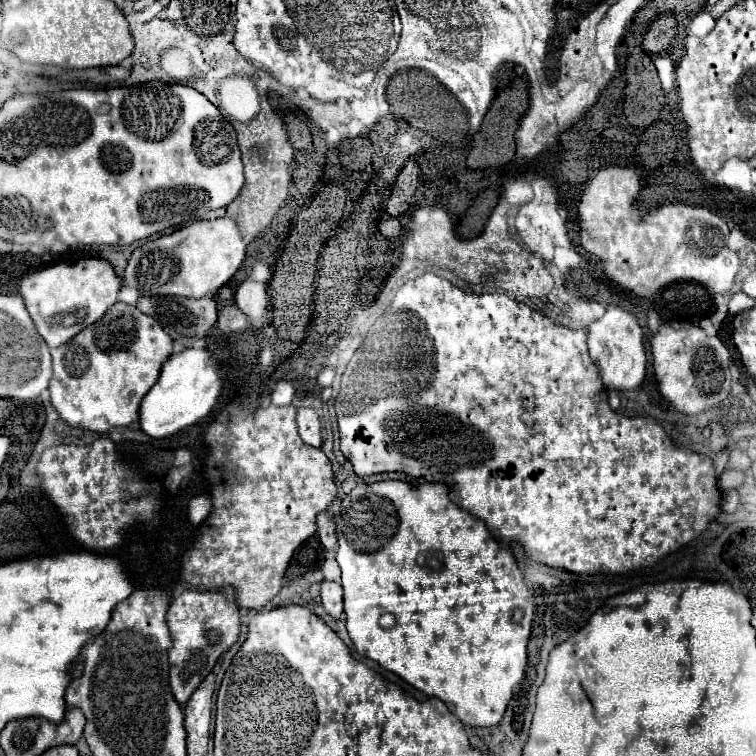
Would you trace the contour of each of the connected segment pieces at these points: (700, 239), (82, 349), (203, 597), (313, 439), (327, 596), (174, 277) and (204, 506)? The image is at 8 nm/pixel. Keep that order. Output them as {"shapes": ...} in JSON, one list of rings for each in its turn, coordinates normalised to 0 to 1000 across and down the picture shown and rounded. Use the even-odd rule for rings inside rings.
{"shapes":[[[[802,220],[796,222],[775,246],[765,283],[767,283],[767,315],[770,325],[791,339],[799,349],[799,360],[807,370],[820,376],[828,384],[836,384],[839,389],[849,394],[862,394],[868,386],[873,386],[878,378],[892,373],[921,373],[934,381],[947,381],[947,386],[958,392],[942,392],[947,399],[947,418],[960,418],[960,405],[955,407],[955,399],[966,394],[966,381],[971,376],[974,360],[976,360],[976,336],[968,333],[958,315],[963,310],[960,294],[939,280],[937,275],[915,275],[907,270],[878,270],[857,283],[849,283],[844,272],[839,270],[841,259],[847,254],[847,233],[839,222],[812,222]]],[[[153,399],[127,429],[111,434],[101,442],[87,458],[69,460],[71,476],[71,497],[66,503],[69,534],[90,563],[143,571],[153,563],[172,563],[183,558],[183,540],[193,519],[206,508],[212,497],[214,481],[228,468],[228,447],[217,439],[217,434],[196,415],[185,413],[180,405],[169,405],[164,399]]],[[[307,775],[286,783],[286,780],[243,780],[238,783],[225,804],[222,804],[222,831],[228,833],[228,847],[230,847],[230,854],[228,860],[222,862],[222,873],[225,873],[225,907],[228,907],[228,915],[233,918],[233,926],[238,931],[246,931],[249,923],[254,921],[254,915],[262,910],[262,905],[280,889],[286,873],[304,857],[315,849],[315,841],[317,841],[317,828],[320,828],[320,820],[317,820],[317,804],[312,799],[312,783],[307,780]]],[[[397,540],[394,542],[394,571],[397,579],[415,590],[423,593],[426,590],[426,577],[423,577],[423,566],[421,566],[421,550],[413,540]]],[[[426,770],[423,772],[423,788],[426,788],[426,802],[439,817],[452,817],[455,804],[452,804],[452,775],[444,770]]],[[[307,288],[262,291],[180,328],[164,360],[164,378],[177,378],[185,389],[196,392],[267,394],[296,378],[312,362],[323,341],[325,323]]],[[[275,656],[251,659],[251,664],[249,664],[249,688],[251,688],[251,693],[262,696],[265,690],[270,690],[270,688],[275,685],[278,675],[280,675],[278,667],[280,667],[280,664],[278,664]]]]}

